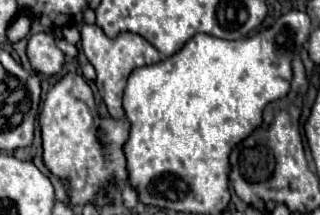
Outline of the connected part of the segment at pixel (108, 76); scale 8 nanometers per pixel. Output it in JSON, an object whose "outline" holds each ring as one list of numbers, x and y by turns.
{"outline":[[82,25,80,29,82,33,82,49,88,57,88,61,94,65,96,69,96,85,98,85,98,93,102,97,102,101,108,107,108,113,114,119,122,119,124,117,124,107,122,107,122,95,124,95,124,87,126,87,126,79,128,75,136,69,136,67,144,67,144,65,152,65,160,61,160,53,156,51,154,45,150,45,144,37,134,35,134,33,120,33,116,39,110,39,104,35,104,31,98,25]]}

